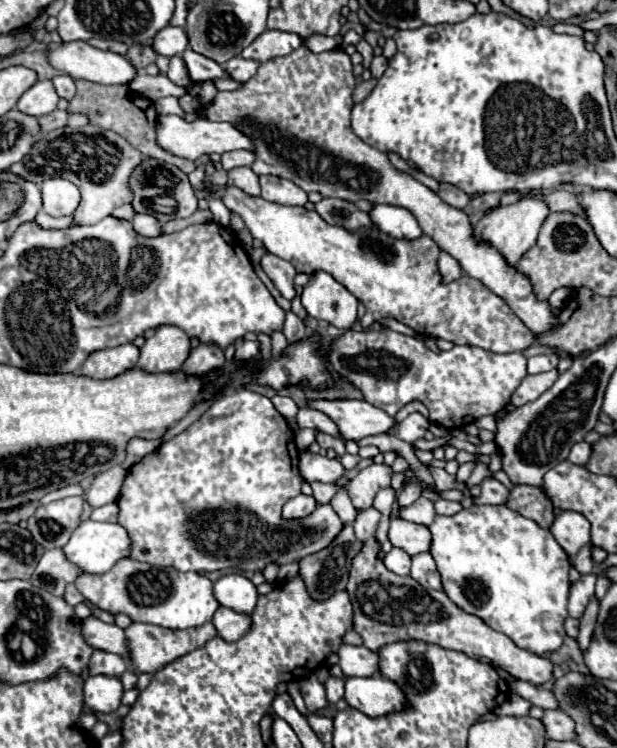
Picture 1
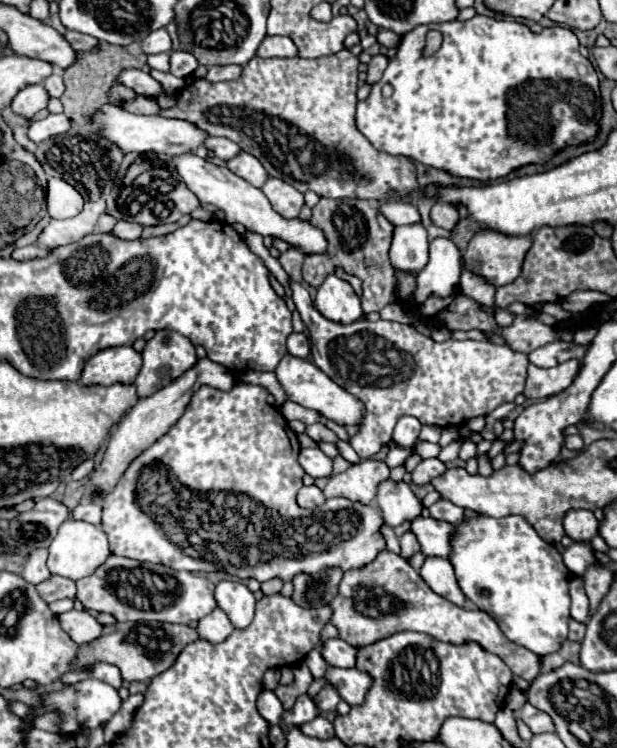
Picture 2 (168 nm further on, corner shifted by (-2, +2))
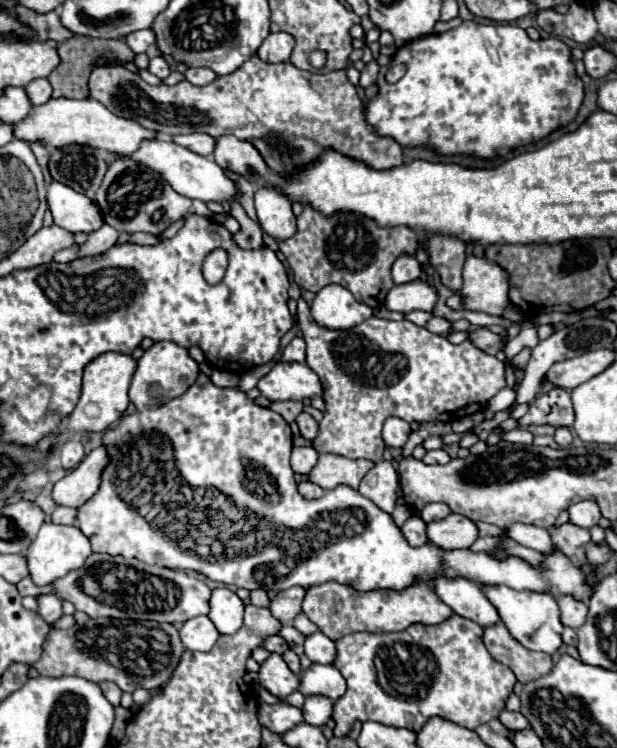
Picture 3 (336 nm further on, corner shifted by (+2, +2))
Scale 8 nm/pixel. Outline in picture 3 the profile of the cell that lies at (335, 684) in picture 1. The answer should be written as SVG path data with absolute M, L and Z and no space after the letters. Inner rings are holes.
M309 695L309 697L305 699L305 705L303 705L305 723L323 727L323 725L331 719L331 713L333 713L333 701L331 701L329 697Z

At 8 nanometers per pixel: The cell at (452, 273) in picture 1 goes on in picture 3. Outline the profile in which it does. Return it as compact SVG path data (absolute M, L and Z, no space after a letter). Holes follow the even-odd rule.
M417 279L411 283L395 285L385 299L385 307L389 311L399 311L399 313L409 313L409 311L433 313L437 301L439 301L437 289L431 287L427 281Z

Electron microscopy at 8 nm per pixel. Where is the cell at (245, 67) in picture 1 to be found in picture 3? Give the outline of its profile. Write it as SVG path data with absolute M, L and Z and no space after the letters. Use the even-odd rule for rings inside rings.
M199 67L199 69L187 69L185 79L193 85L209 85L217 79L217 73L209 67Z

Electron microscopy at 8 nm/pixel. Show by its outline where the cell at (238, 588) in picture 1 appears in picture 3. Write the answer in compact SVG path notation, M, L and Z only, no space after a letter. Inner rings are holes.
M227 587L213 589L209 619L215 623L219 633L227 633L227 635L237 633L243 625L243 609L245 605L235 591Z

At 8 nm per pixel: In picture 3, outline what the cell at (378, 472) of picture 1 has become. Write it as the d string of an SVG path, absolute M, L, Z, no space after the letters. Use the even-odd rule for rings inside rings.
M323 453L319 455L319 463L315 465L313 473L309 473L309 481L325 491L335 489L337 485L349 485L353 489L359 489L361 479L369 469L373 469L373 465L373 461L365 459L353 461L335 453Z

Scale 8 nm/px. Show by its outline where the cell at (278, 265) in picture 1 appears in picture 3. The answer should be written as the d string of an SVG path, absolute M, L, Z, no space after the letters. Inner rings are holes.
M303 297L297 299L297 315L303 339L307 341L307 365L319 375L323 383L323 399L327 411L319 423L319 435L315 437L319 453L337 453L347 459L369 459L381 461L385 443L381 437L381 427L389 417L401 417L405 421L443 421L451 423L459 417L471 415L491 401L505 383L505 363L495 355L489 355L475 347L469 339L453 345L443 335L429 333L425 327L417 327L411 321L387 321L379 317L369 317L367 321L345 329L333 331L319 327Z

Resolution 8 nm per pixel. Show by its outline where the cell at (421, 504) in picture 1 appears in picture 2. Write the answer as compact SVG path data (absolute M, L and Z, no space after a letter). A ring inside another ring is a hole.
M393 479L381 481L381 485L377 485L375 501L389 527L397 527L405 519L413 521L423 511L421 501L413 495L411 487L405 481L399 483L395 483Z

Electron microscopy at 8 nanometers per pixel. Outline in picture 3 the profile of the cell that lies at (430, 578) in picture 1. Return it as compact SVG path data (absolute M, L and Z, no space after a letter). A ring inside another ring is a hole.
M437 575L433 577L433 591L457 615L467 617L481 627L489 627L499 621L497 609L481 593L481 587L465 577Z

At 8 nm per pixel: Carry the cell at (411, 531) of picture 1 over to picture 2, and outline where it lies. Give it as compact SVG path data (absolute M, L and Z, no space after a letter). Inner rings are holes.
M419 515L417 519L411 521L411 531L417 535L421 551L427 557L445 557L445 559L451 557L451 539L455 533L453 523Z

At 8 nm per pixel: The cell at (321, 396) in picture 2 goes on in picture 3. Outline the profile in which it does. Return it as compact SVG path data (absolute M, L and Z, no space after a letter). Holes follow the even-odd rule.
M279 361L257 387L269 401L305 401L323 397L323 385L317 373L305 363Z

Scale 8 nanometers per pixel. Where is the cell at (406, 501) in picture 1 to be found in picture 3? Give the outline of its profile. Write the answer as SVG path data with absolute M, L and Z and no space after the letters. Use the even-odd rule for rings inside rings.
M437 449L437 451L427 451L425 457L423 457L423 463L425 465L445 465L449 463L451 457L447 455L445 449Z

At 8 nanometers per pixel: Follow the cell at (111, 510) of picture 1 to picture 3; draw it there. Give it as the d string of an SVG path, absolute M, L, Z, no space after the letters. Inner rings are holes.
M57 507L51 515L53 523L61 523L61 525L75 525L77 523L77 509L75 507Z

